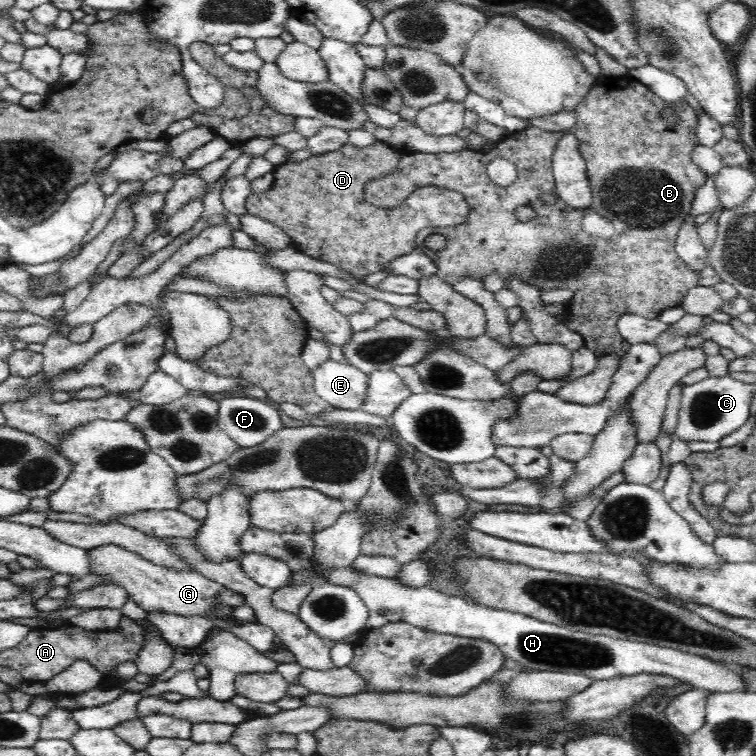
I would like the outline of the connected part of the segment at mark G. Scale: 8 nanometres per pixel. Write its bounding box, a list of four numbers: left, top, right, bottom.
[67,544,246,617]

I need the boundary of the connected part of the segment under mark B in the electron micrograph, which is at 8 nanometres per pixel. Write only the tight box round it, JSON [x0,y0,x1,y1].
[364,75,707,362]

